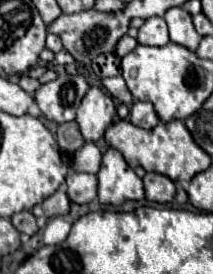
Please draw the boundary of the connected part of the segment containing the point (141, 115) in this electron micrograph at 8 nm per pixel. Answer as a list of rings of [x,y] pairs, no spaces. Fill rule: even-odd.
[[[134,101],[128,119],[130,119],[132,125],[142,127],[142,129],[152,129],[152,127],[156,127],[158,121],[160,121],[156,109],[154,109],[148,101],[146,101],[146,103],[144,103],[144,101]]]

